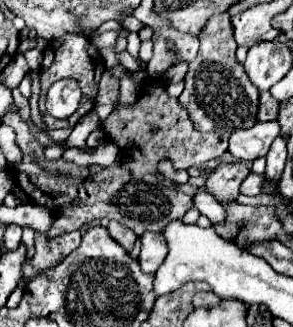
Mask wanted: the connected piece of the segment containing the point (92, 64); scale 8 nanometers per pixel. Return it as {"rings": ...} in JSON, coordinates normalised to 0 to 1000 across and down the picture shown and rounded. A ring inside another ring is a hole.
{"rings":[[[222,104],[181,122],[174,138],[157,159],[147,159],[147,187],[133,214],[143,300],[133,300],[137,343],[143,358],[154,361],[154,379],[160,379],[167,398],[205,391],[249,394],[297,343],[317,336],[324,294],[331,294],[331,251],[338,251],[338,232],[358,214],[358,196],[352,196],[345,177],[331,177],[338,153],[324,147],[324,135],[297,110],[283,110],[283,104]],[[208,239],[249,239],[249,245],[263,245],[270,269],[283,281],[283,300],[276,300],[276,324],[270,324],[256,349],[218,367],[188,367],[181,355],[160,349],[154,300],[167,269],[174,269],[174,257],[195,251],[195,245],[208,245]]]}

